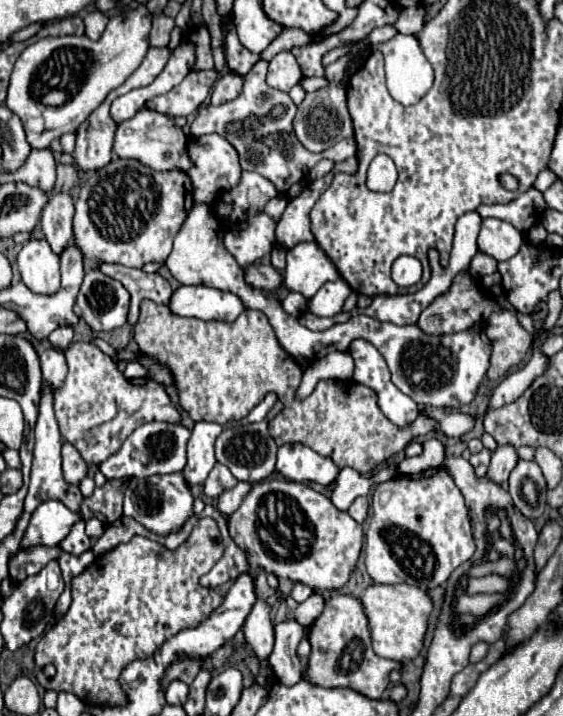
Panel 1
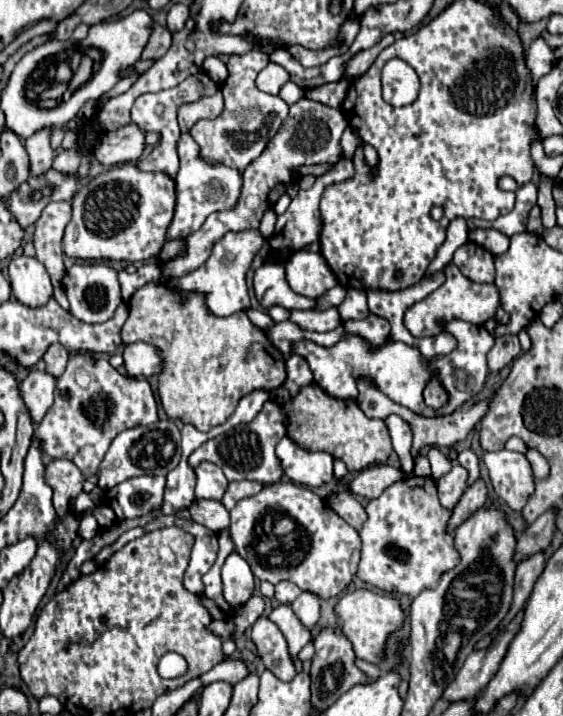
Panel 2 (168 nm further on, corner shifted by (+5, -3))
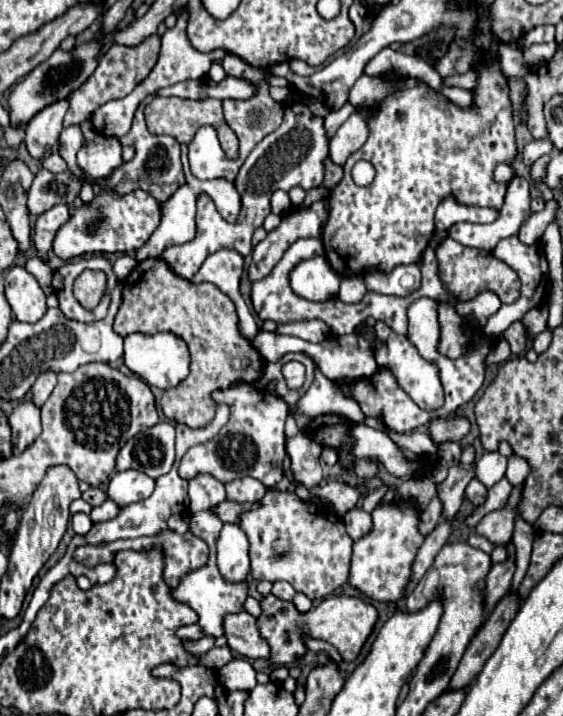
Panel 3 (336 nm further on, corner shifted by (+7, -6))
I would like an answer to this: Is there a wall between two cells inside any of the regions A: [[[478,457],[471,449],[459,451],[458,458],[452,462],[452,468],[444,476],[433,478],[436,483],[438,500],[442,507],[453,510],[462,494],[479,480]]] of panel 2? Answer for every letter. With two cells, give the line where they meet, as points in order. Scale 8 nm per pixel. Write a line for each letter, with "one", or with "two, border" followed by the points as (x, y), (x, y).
A: two, border (455, 462), (459, 463), (466, 470), (466, 485), (468, 487)

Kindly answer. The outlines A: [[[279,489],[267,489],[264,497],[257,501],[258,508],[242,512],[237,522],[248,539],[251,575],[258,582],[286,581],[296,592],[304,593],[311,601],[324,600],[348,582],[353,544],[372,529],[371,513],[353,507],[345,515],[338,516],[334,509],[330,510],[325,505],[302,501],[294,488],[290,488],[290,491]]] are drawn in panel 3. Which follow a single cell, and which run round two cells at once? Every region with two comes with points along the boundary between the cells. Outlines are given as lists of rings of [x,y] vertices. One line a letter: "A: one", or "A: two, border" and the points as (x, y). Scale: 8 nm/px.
A: two, border (341, 516), (340, 518), (345, 524), (346, 532), (354, 540)

